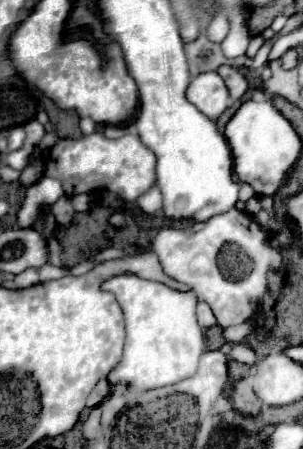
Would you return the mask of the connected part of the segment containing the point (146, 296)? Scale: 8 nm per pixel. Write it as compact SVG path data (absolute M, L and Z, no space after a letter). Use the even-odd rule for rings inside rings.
M120 275L104 281L104 291L110 291L116 295L124 315L126 315L126 345L124 345L124 357L120 365L108 375L108 383L126 383L130 389L136 391L148 391L158 387L174 385L190 375L196 373L200 355L206 349L206 331L196 321L196 295L194 291L176 291L164 283L158 281L146 281L136 275Z

